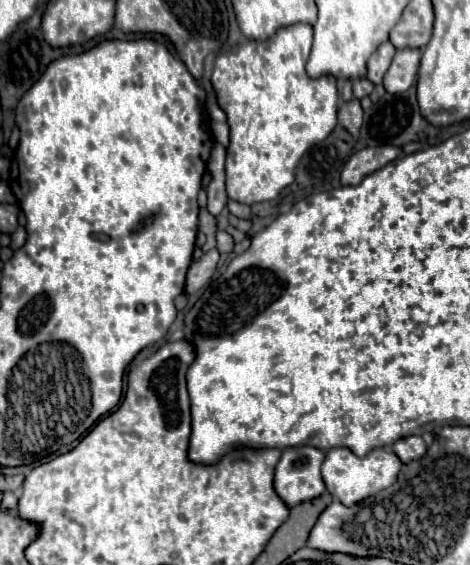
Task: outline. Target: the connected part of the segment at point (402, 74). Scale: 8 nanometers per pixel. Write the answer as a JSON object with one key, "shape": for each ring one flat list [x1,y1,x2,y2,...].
{"shape":[[402,48,396,52,392,66,388,68,384,76,384,88,390,94,406,92,418,74,420,66,420,50,418,48]]}

